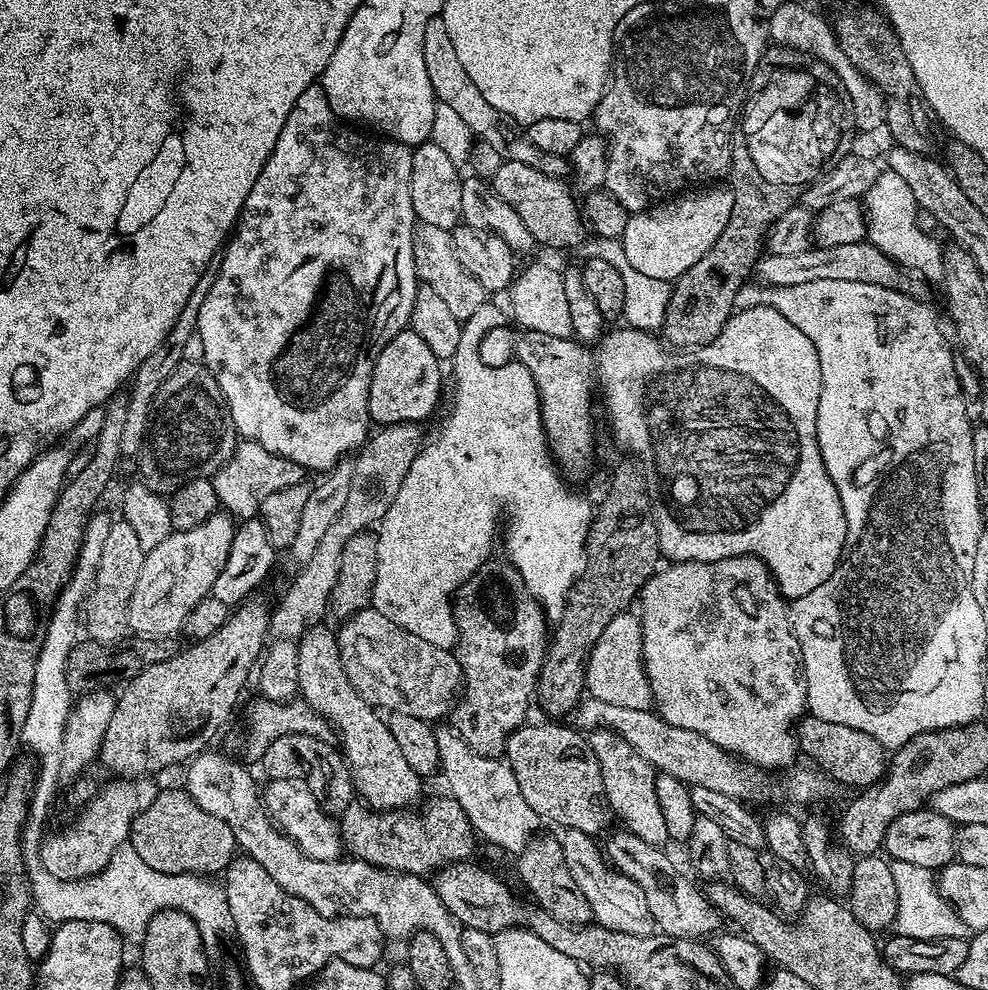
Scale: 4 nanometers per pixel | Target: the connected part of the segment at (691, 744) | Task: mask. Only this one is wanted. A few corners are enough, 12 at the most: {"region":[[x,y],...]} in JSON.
{"region":[[581,699],[580,730],[617,732],[657,773],[735,800],[761,769],[652,710]]}

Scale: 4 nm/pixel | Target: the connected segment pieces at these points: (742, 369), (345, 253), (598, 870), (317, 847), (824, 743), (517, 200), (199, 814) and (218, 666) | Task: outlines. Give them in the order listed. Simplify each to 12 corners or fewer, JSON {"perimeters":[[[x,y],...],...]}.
{"perimeters":[[[768,304],[689,360],[492,328],[556,467],[592,464],[592,387],[660,551],[756,556],[789,601],[844,555],[814,342]],[[302,90],[198,310],[243,439],[370,435],[412,148]],[[582,830],[559,841],[595,923],[625,937],[653,931],[638,882]],[[269,779],[264,809],[298,850],[341,859],[340,825],[303,783]],[[805,715],[796,742],[837,785],[879,785],[886,748]],[[506,160],[490,187],[537,245],[572,250],[586,221],[561,177]],[[157,791],[132,848],[162,874],[223,873],[238,852],[187,791]],[[249,598],[210,638],[131,677],[98,764],[116,778],[199,756],[270,636]]]}

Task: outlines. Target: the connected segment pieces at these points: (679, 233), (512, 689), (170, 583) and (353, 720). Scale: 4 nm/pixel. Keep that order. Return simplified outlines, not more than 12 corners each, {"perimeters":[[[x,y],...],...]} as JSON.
{"perimeters":[[[731,189],[684,190],[629,215],[620,242],[675,282],[714,246]],[[488,559],[456,591],[454,727],[504,756],[529,719],[546,617]],[[218,510],[145,551],[128,627],[172,638],[234,542]],[[336,632],[296,648],[299,695],[328,720],[359,799],[382,812],[420,796],[387,719],[342,666]]]}

